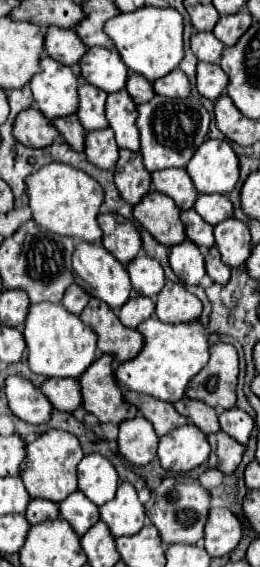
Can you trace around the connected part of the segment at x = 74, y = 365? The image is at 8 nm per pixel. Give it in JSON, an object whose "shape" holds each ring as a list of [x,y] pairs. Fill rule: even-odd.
{"shape":[[[38,303],[30,305],[24,339],[28,347],[28,365],[32,373],[44,377],[80,377],[88,365],[96,359],[96,333],[80,321],[78,315],[64,311],[62,305]]]}

